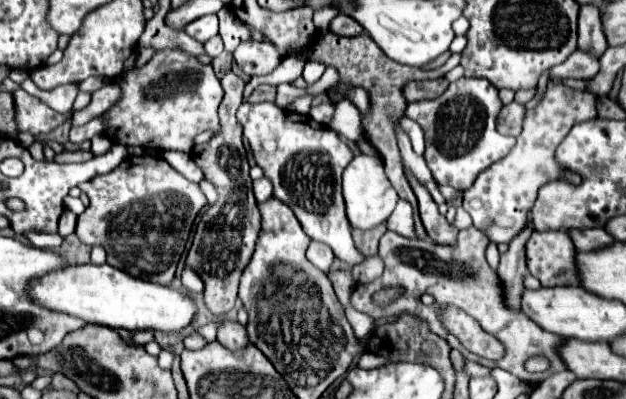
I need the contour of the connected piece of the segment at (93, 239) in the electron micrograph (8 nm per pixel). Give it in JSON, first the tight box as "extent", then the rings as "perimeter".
{"extent":[76,156,208,284],"perimeter":[[[128,156],[118,168],[104,176],[96,176],[82,184],[80,190],[90,198],[90,206],[78,216],[76,236],[88,246],[102,246],[108,254],[108,264],[126,270],[130,276],[146,278],[150,282],[170,284],[180,256],[186,250],[186,242],[198,212],[208,204],[200,186],[186,180],[160,156]]]}

